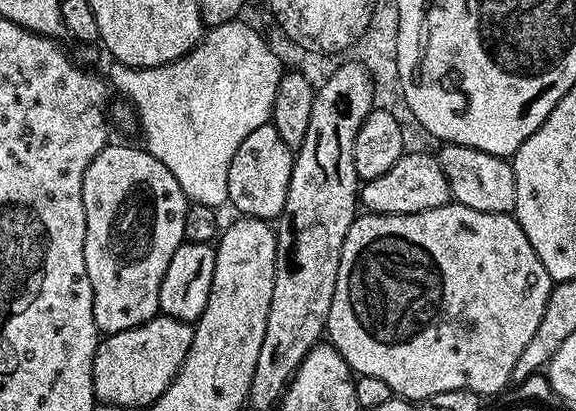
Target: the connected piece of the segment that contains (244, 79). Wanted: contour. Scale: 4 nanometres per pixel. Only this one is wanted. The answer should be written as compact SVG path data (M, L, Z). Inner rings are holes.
M236 20L226 22L220 26L212 26L204 33L203 39L194 46L188 54L181 56L172 62L166 62L160 66L153 68L141 68L138 70L136 66L126 66L120 62L108 61L107 74L105 78L112 87L115 86L120 90L126 101L133 107L134 117L137 119L137 126L143 129L143 138L145 141L145 149L153 155L157 160L161 160L161 164L165 164L165 168L169 168L169 172L173 172L173 176L177 180L177 184L181 184L181 192L185 192L188 203L197 205L207 205L212 208L226 207L227 200L227 177L229 176L229 164L233 160L233 156L237 152L237 148L241 148L241 140L245 140L245 136L249 136L249 132L254 132L257 128L268 125L271 122L271 113L275 107L275 97L277 96L277 88L281 84L285 67L279 63L279 58L273 51L267 47L267 42L244 20Z

